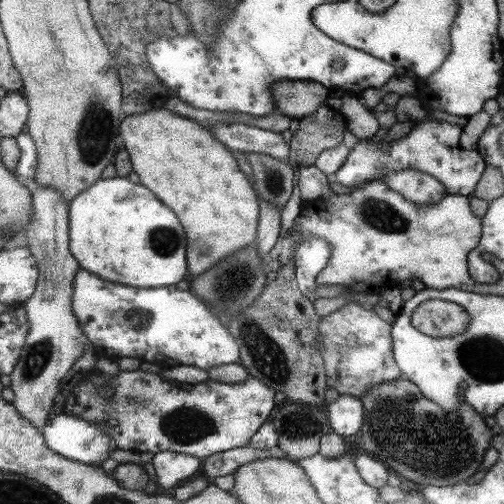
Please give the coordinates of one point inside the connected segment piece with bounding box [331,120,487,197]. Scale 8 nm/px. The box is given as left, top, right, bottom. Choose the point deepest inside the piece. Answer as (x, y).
(434, 147)

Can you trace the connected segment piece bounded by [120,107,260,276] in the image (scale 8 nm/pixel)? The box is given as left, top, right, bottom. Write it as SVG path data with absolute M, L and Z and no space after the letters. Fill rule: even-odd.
M163 107L154 108L148 114L126 115L120 135L124 137L124 149L140 182L148 186L148 190L156 190L156 194L180 214L180 222L184 222L184 230L188 230L188 266L192 266L192 276L202 274L222 258L255 242L260 217L258 192L239 166L235 152L216 139L208 128Z

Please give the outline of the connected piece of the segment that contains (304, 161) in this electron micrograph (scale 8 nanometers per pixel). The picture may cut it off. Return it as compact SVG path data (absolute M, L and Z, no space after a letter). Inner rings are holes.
M322 104L314 114L305 116L290 141L290 158L298 168L315 164L320 152L334 148L344 140L346 118L340 110Z

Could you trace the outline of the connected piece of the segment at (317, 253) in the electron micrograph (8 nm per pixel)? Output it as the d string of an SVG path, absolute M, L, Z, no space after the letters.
M310 237L296 249L295 271L300 290L312 302L317 299L318 276L331 260L331 246L324 238Z

